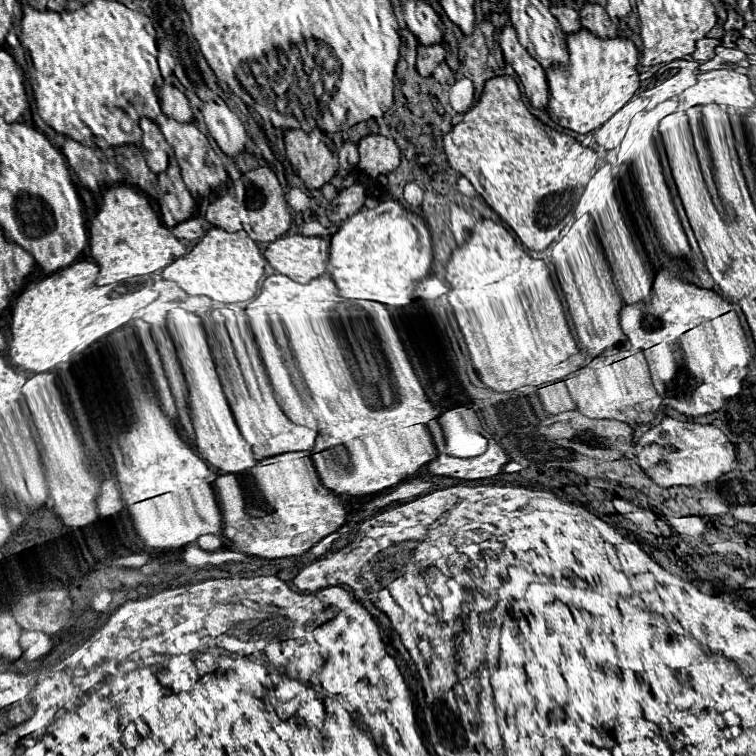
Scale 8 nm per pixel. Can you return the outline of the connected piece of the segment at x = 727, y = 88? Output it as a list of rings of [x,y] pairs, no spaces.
[[[723,67],[719,71],[705,71],[697,75],[697,83],[681,93],[679,103],[681,109],[707,103],[729,105],[735,109],[751,109],[755,105],[755,95],[751,91],[747,75],[737,73],[731,67]]]

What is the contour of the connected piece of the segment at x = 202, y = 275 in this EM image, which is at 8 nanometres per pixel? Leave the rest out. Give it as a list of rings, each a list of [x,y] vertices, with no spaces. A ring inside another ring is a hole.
[[[211,227],[187,255],[167,265],[161,277],[177,283],[189,295],[205,295],[217,303],[239,303],[249,301],[257,293],[259,279],[263,277],[263,267],[265,257],[245,231],[227,233],[221,227]]]

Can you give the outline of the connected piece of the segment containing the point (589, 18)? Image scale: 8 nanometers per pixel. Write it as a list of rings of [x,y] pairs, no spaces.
[[[585,5],[581,11],[581,25],[595,33],[601,39],[609,39],[617,35],[615,25],[611,23],[607,11],[601,5]]]

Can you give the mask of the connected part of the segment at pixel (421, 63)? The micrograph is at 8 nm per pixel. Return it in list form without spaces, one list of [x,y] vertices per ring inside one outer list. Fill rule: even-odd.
[[[419,45],[417,47],[417,71],[421,77],[433,75],[435,67],[443,61],[445,61],[445,49],[441,45],[429,45],[429,47]]]

